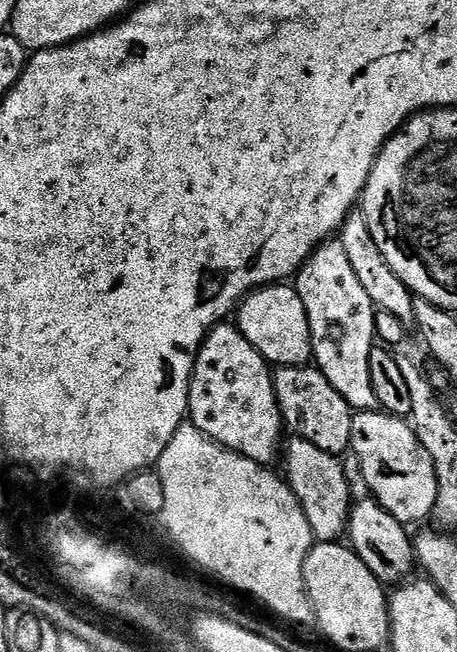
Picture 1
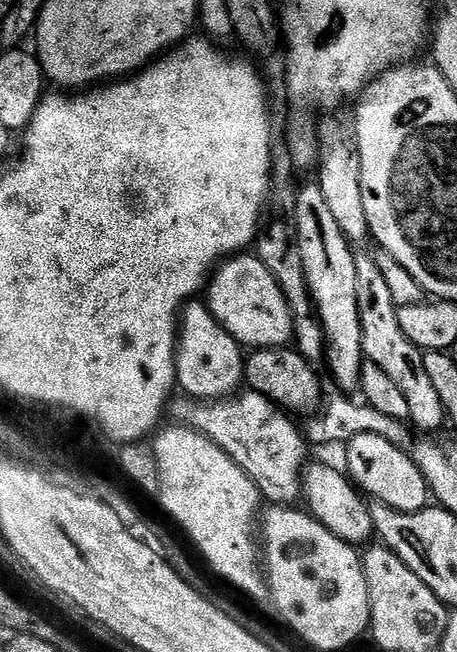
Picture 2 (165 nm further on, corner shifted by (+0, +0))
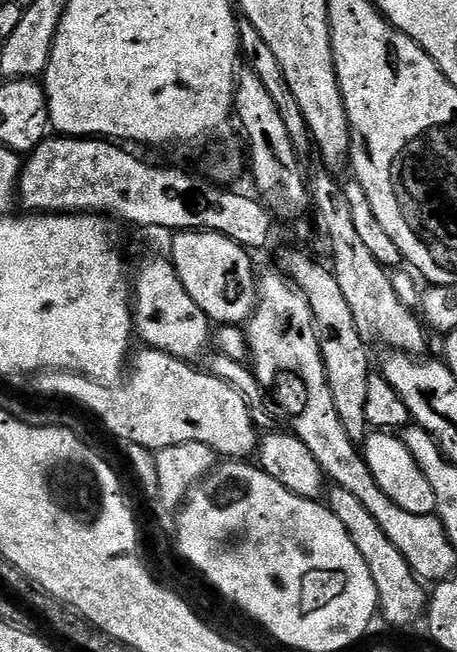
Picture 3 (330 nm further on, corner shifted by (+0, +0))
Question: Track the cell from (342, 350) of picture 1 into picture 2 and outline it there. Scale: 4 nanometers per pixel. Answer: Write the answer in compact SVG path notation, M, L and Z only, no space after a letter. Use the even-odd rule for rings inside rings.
M312 182L296 194L296 245L300 251L307 286L324 328L326 364L344 392L359 387L364 361L361 346L361 320L358 318L357 264L353 245L344 237L342 226L334 219L319 183Z

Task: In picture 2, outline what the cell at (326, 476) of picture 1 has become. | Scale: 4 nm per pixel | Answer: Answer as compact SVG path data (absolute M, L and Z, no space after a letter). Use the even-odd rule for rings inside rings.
M251 390L211 402L179 399L173 399L170 404L170 416L172 412L176 419L173 421L186 428L195 428L230 454L230 458L234 458L234 462L238 462L238 466L242 466L256 483L261 497L269 505L292 506L301 499L302 477L310 460L310 445L298 424L292 421L295 419L279 404Z

